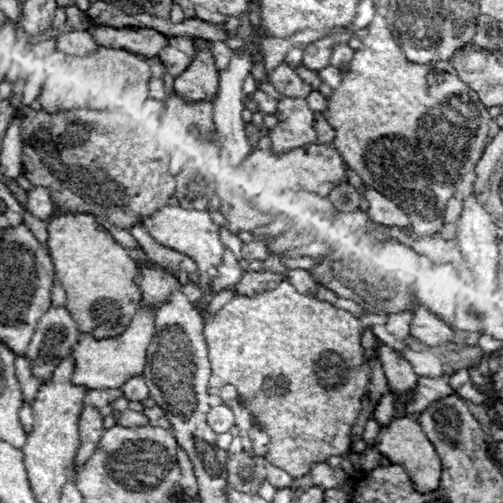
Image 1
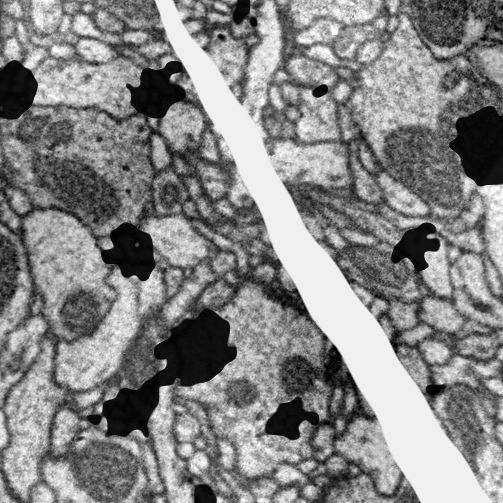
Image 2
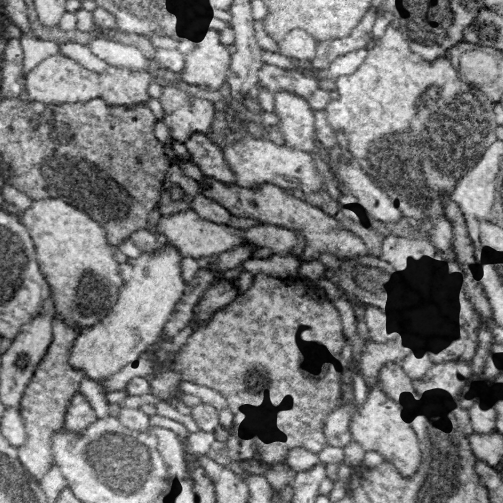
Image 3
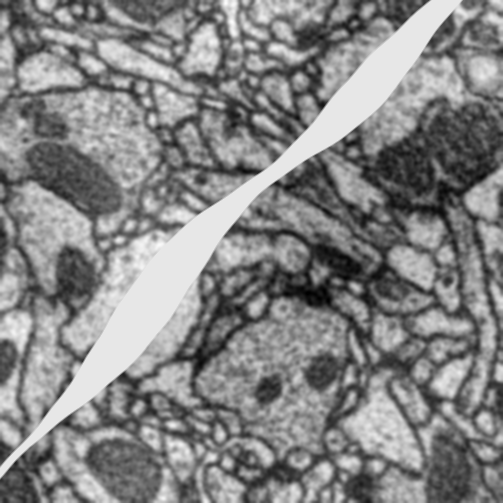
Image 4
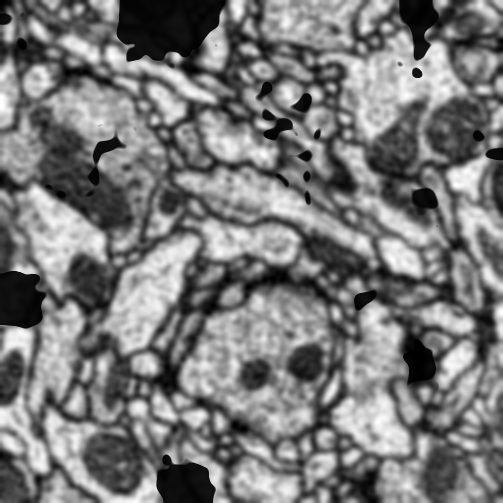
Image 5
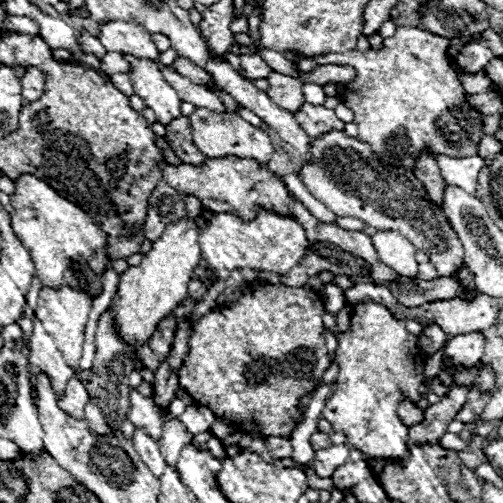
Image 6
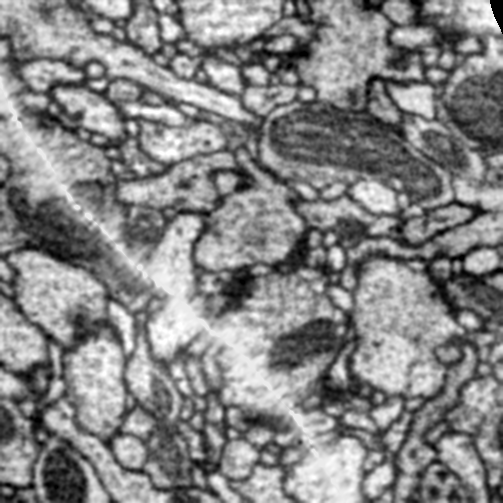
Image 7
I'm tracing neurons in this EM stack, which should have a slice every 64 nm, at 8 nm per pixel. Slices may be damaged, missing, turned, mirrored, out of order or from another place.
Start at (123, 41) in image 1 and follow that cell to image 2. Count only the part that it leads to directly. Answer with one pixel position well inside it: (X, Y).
(152, 50)

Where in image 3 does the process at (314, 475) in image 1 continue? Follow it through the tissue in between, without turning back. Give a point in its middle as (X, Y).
(300, 460)

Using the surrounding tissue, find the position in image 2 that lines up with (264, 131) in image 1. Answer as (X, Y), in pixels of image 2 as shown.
(290, 126)

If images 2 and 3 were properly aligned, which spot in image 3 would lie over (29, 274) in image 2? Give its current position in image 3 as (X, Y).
(41, 268)

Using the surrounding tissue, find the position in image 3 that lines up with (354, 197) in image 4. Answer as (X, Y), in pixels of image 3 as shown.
(347, 191)

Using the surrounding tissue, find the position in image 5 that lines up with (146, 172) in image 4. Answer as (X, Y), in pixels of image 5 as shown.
(155, 181)

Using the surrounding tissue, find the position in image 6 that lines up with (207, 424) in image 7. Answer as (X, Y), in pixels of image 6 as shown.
(154, 393)

